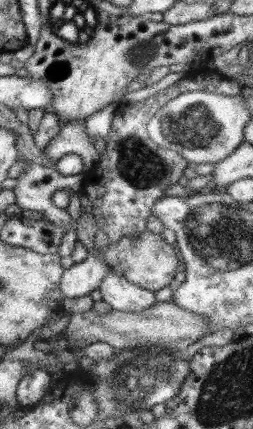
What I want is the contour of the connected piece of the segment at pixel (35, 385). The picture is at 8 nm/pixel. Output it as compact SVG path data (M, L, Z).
M35 368L20 377L16 385L16 399L19 409L33 407L51 387L50 375L41 368Z

